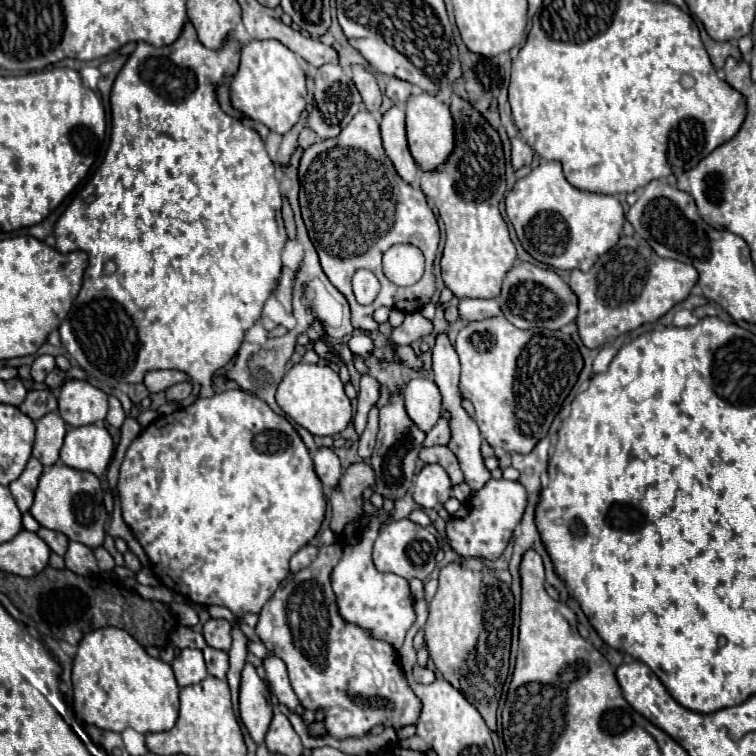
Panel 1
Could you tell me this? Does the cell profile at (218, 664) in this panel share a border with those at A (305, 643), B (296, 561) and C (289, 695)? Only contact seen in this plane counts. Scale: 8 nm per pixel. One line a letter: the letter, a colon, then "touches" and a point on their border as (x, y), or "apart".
A: apart
B: apart
C: apart

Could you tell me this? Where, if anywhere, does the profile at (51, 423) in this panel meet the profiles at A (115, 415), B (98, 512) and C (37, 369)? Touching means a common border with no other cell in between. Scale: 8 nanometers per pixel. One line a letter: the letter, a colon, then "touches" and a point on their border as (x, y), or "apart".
A: apart
B: touches (52, 465)
C: apart

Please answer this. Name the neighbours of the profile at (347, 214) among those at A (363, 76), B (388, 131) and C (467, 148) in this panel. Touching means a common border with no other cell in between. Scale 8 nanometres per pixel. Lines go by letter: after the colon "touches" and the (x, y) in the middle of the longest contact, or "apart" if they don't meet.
A: touches (371, 113)
B: touches (389, 158)
C: touches (425, 195)

